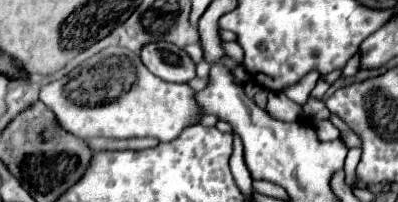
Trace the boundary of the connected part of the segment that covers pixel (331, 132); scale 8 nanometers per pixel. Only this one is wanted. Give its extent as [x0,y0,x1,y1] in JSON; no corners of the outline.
[315,120,340,141]

